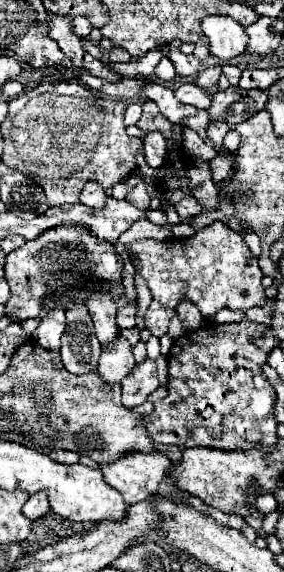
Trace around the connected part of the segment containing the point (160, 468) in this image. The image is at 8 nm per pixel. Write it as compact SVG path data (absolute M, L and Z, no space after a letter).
M128 453L114 465L104 465L104 481L118 489L128 505L150 497L170 473L170 459L162 453Z

